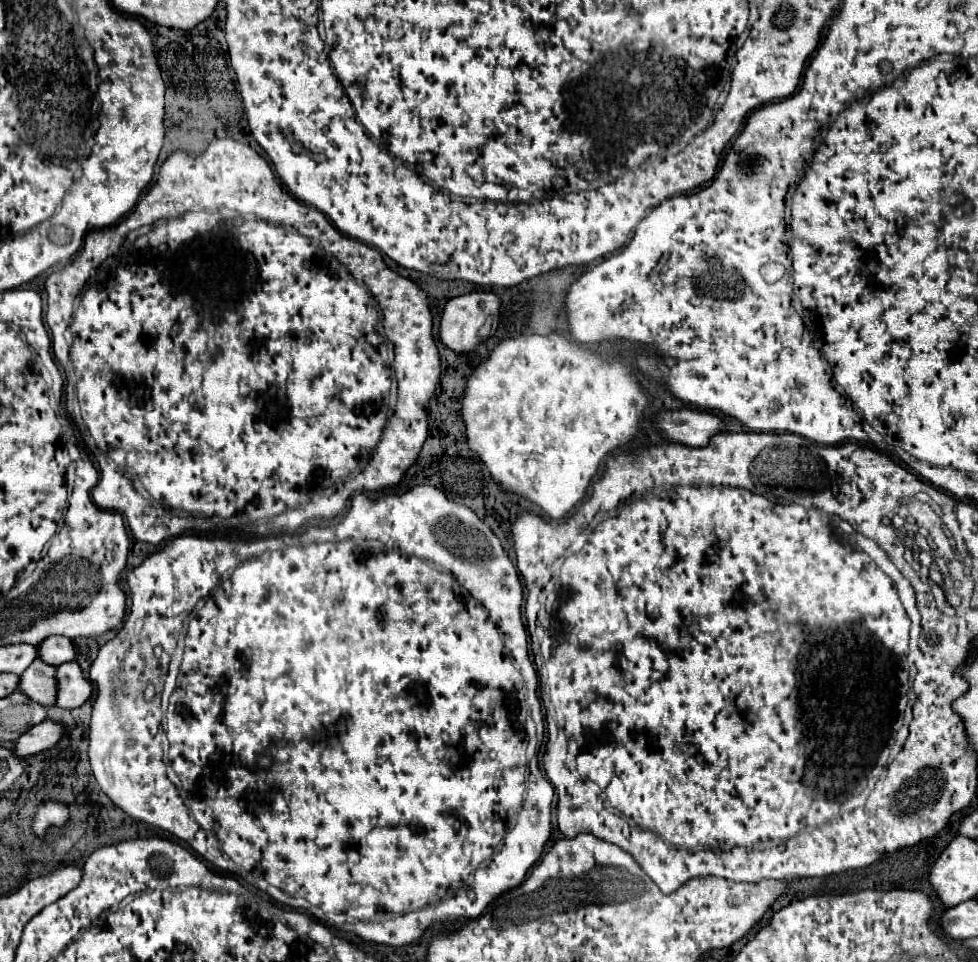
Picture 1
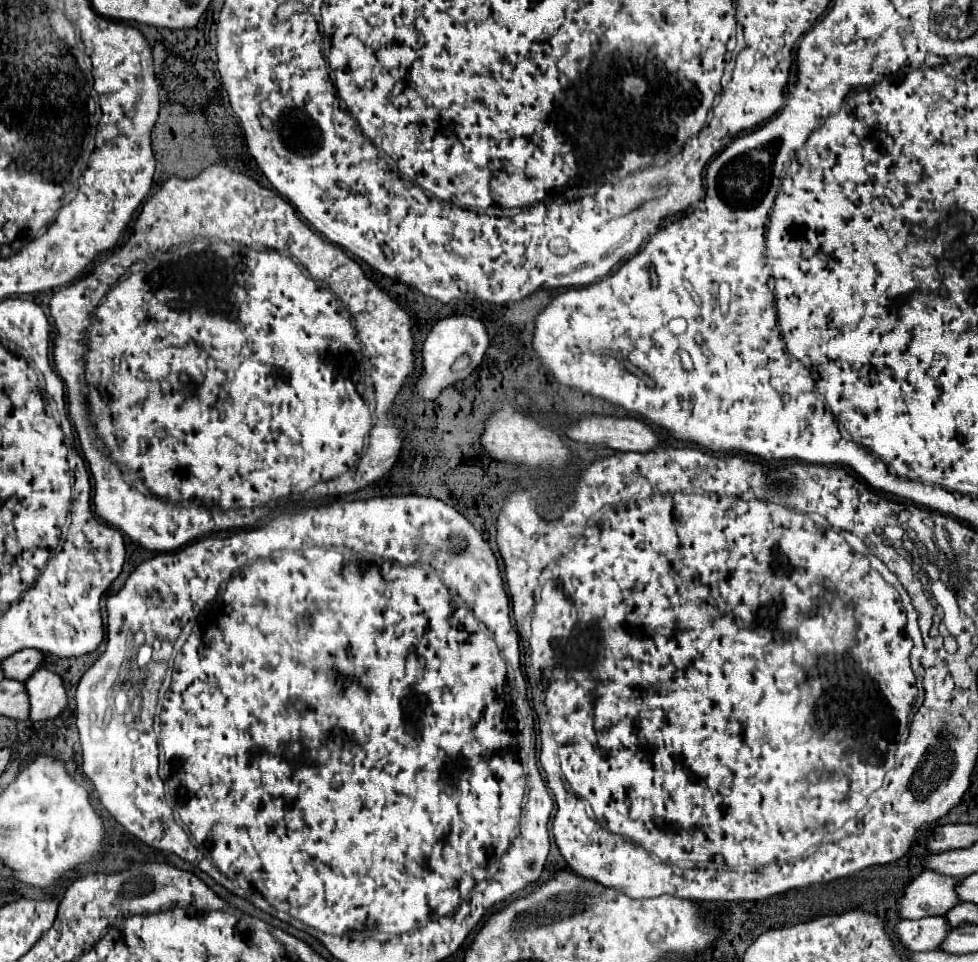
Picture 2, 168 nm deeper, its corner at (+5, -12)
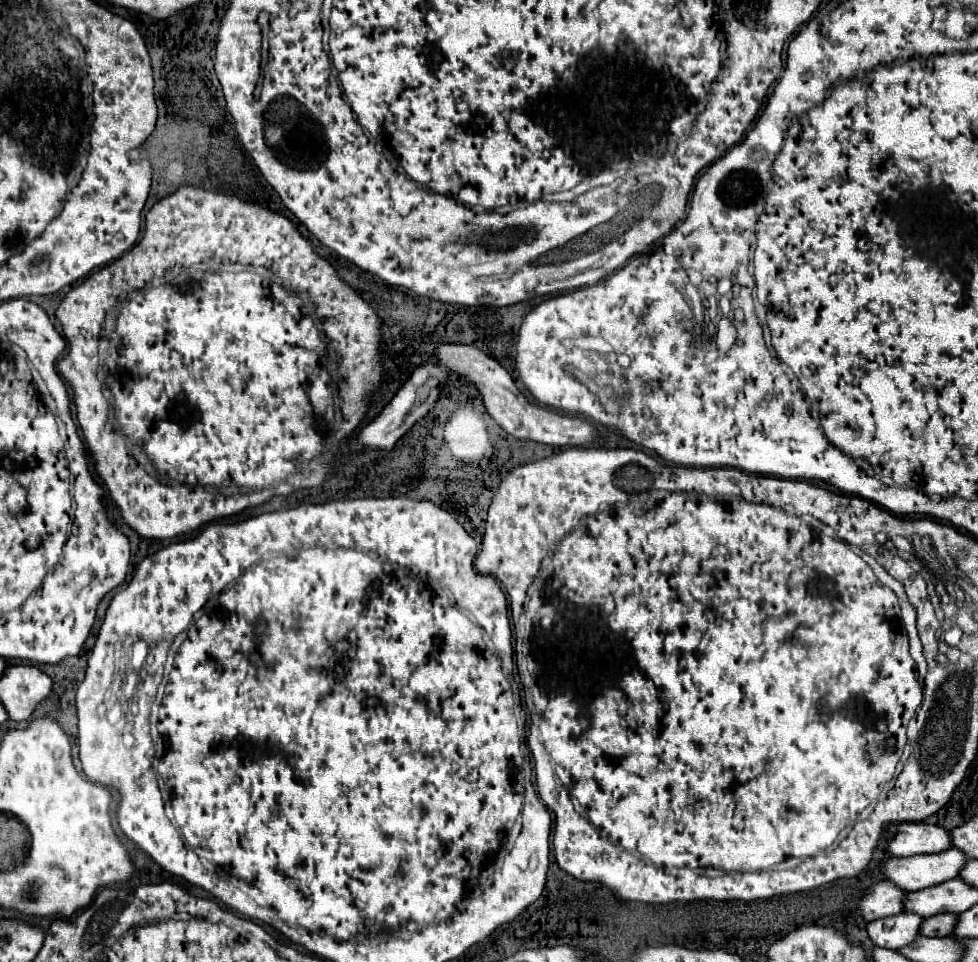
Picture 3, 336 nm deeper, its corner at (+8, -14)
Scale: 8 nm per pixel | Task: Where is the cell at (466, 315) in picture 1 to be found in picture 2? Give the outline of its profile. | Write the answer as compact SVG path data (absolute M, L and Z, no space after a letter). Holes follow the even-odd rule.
M453 315L453 317L437 321L433 329L429 331L423 343L423 349L421 349L423 373L415 381L419 401L425 401L425 403L435 401L445 387L469 377L469 373L481 363L487 347L489 347L489 337L487 337L485 325L479 319L465 317L465 315Z

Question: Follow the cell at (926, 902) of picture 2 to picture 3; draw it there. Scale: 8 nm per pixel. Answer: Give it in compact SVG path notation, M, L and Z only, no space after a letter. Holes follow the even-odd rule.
M880 881L860 901L860 913L866 921L904 913L906 897L908 897L908 891L902 891L902 887L890 881Z

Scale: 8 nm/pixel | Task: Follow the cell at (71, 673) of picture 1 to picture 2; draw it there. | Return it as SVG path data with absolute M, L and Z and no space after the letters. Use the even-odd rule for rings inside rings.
M45 667L33 671L25 681L25 691L29 697L31 721L55 719L67 707L67 693L61 677Z

